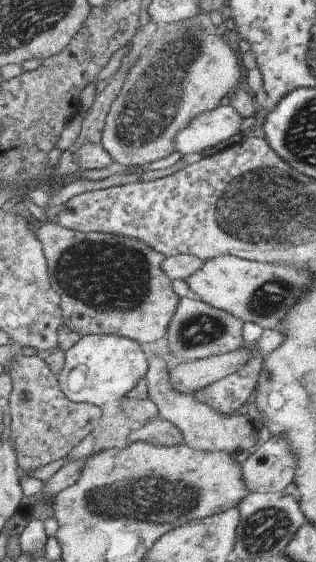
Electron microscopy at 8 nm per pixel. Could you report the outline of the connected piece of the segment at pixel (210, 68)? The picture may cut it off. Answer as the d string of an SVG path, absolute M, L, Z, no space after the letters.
M188 19L163 27L156 41L140 58L139 63L128 76L119 99L114 103L103 136L103 147L120 165L142 166L146 162L156 162L172 156L177 150L176 137L201 114L218 108L226 96L242 88L242 69L234 48L228 44L226 36L216 37L215 28L209 30Z

